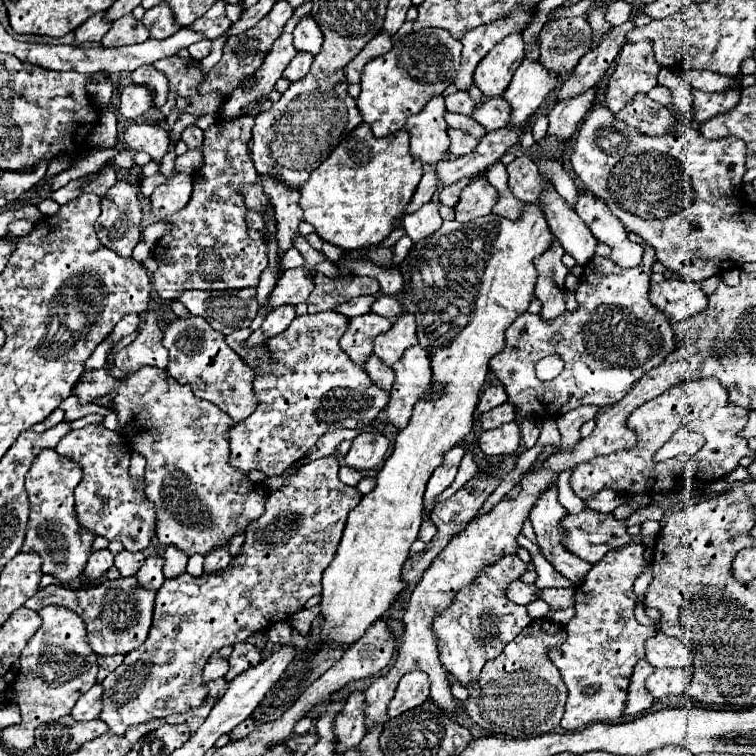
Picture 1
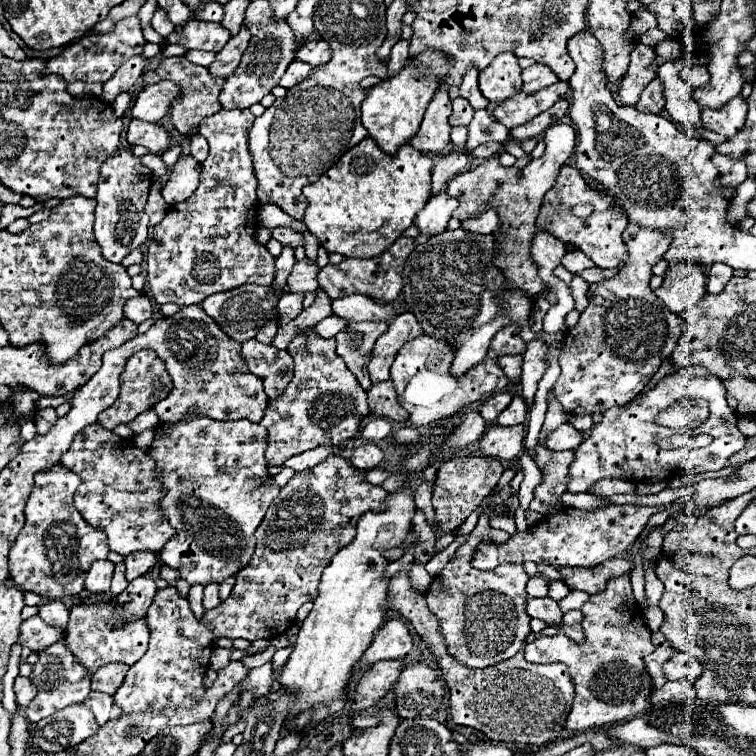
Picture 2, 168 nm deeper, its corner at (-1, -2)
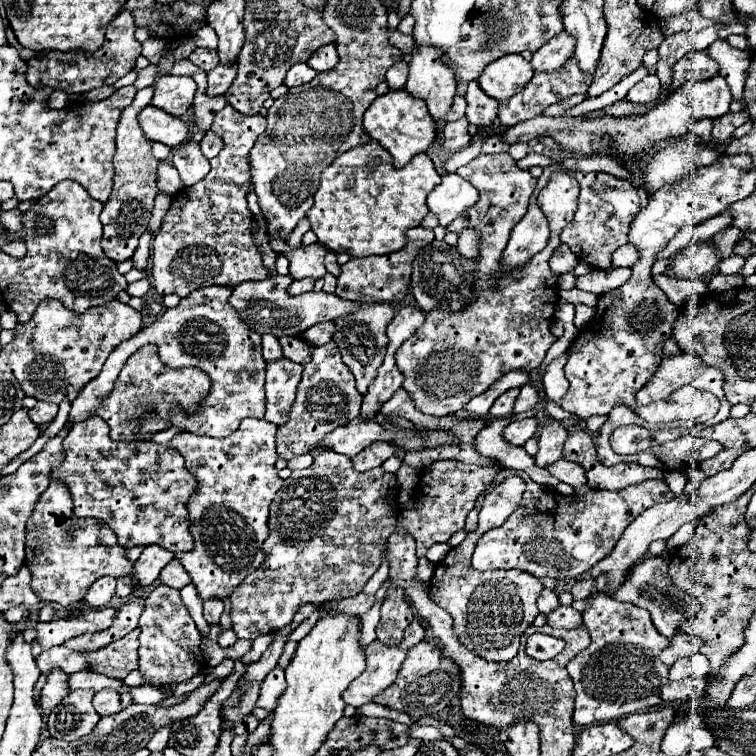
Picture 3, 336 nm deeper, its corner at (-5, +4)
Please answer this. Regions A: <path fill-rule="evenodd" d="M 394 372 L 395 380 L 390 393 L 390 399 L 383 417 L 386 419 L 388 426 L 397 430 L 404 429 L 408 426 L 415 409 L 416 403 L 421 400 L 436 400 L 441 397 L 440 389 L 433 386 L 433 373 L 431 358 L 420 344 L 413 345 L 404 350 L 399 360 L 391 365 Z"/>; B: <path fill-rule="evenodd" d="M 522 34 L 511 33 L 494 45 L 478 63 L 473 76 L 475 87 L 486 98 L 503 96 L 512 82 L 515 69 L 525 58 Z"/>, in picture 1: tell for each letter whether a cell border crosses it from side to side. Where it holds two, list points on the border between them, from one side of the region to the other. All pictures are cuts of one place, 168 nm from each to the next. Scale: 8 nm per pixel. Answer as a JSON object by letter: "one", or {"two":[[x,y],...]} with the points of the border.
{"A":"one","B":"one"}

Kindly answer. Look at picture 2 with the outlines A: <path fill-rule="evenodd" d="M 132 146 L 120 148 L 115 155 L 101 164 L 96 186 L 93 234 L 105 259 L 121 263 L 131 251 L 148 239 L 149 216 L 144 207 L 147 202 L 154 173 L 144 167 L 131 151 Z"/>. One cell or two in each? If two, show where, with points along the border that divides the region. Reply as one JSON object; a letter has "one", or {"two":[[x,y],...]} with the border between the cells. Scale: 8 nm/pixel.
{"A":"one"}

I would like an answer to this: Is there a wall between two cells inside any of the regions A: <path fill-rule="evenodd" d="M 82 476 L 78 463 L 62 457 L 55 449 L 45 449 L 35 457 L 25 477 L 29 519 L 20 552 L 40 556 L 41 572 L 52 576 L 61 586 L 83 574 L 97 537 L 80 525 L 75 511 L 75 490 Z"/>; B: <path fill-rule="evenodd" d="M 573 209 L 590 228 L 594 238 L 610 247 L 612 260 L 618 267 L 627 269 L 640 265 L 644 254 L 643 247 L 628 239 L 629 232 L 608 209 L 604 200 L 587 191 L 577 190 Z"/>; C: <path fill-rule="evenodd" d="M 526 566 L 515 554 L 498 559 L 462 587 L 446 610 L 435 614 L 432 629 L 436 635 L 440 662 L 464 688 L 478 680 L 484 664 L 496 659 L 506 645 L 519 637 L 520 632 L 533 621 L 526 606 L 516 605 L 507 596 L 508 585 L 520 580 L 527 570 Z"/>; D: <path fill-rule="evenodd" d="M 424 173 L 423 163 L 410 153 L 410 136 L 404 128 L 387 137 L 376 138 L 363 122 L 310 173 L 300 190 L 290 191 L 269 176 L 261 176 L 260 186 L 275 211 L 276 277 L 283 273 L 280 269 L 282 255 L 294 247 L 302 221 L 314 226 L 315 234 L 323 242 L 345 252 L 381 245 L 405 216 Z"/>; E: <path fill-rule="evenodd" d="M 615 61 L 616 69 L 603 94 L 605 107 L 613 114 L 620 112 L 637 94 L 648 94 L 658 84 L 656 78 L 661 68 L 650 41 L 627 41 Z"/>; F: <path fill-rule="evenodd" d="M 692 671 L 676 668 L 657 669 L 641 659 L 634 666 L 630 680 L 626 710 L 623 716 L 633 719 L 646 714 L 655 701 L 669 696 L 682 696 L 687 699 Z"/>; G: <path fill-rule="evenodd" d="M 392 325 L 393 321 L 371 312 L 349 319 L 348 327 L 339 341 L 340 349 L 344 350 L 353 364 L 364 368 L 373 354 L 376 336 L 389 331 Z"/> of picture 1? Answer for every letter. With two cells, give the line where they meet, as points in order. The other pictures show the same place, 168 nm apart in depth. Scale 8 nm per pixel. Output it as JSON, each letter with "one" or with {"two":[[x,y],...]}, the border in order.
{"A":"one","B":"one","C":"one","D":{"two":[[299,190],[298,204],[303,212],[304,220]]},"E":"one","F":{"two":[[657,669],[646,680],[646,690],[655,700]]},"G":"one"}

